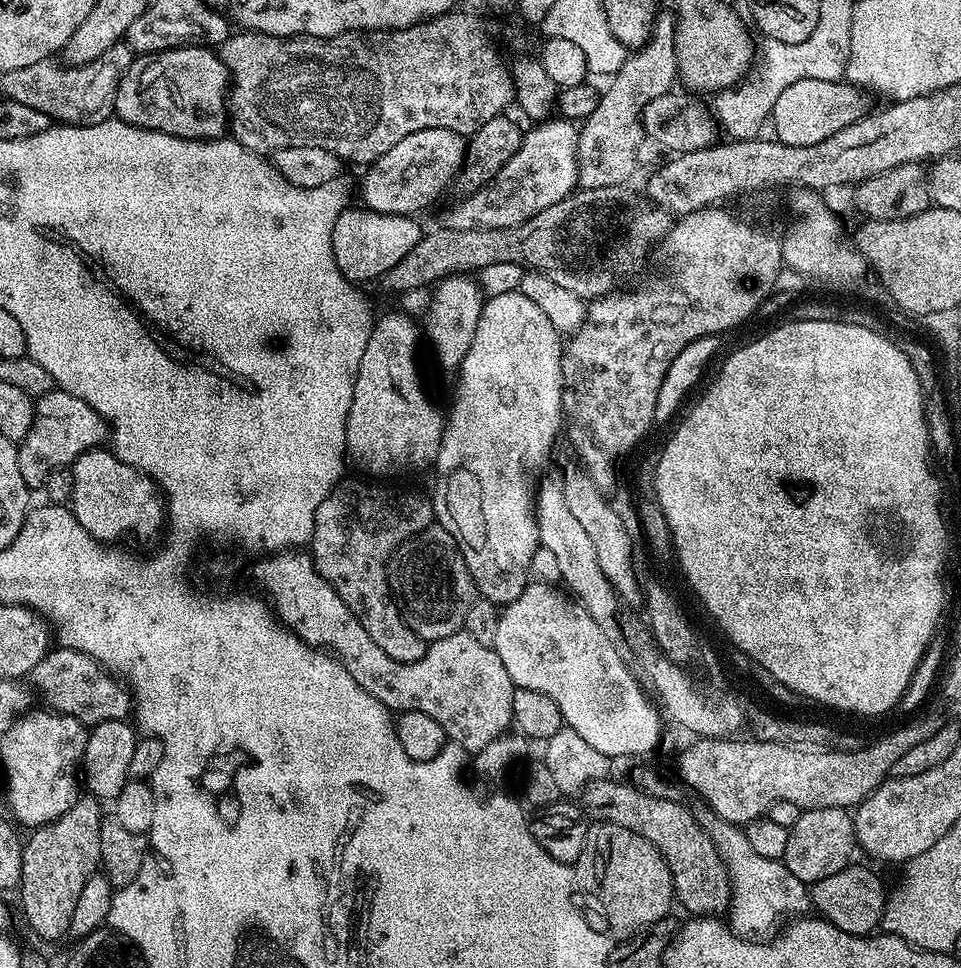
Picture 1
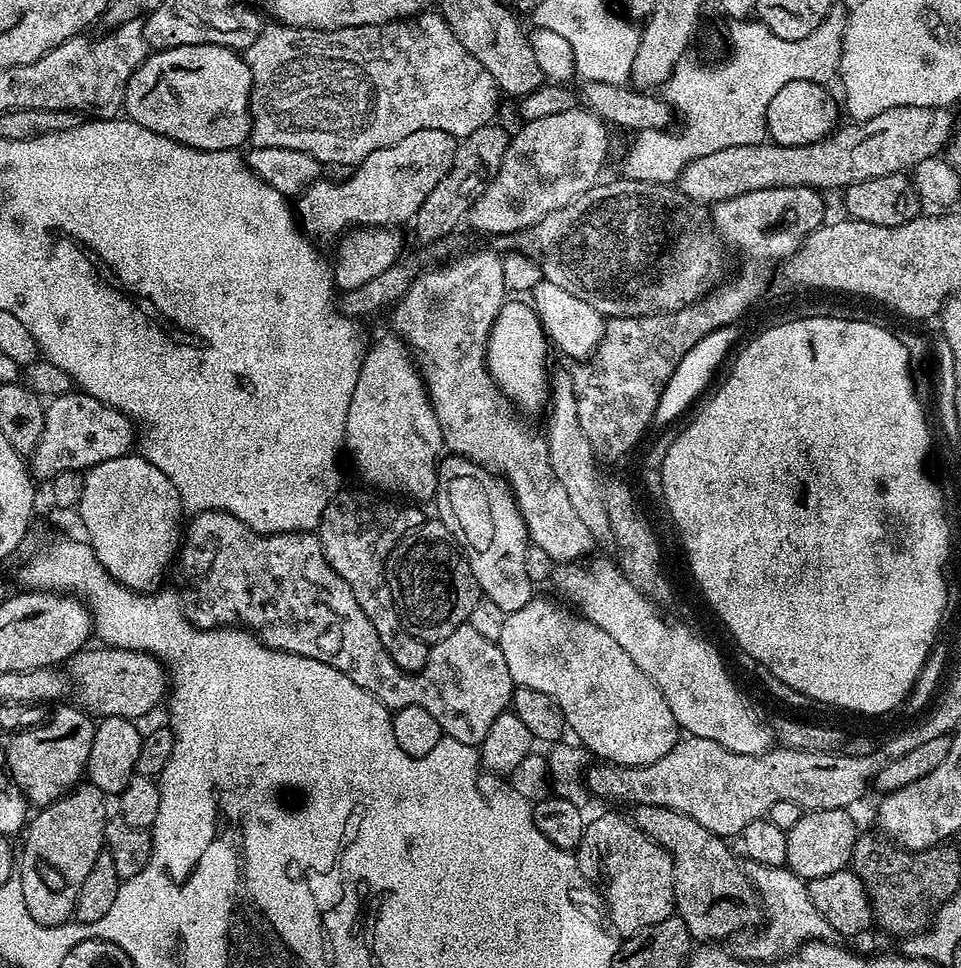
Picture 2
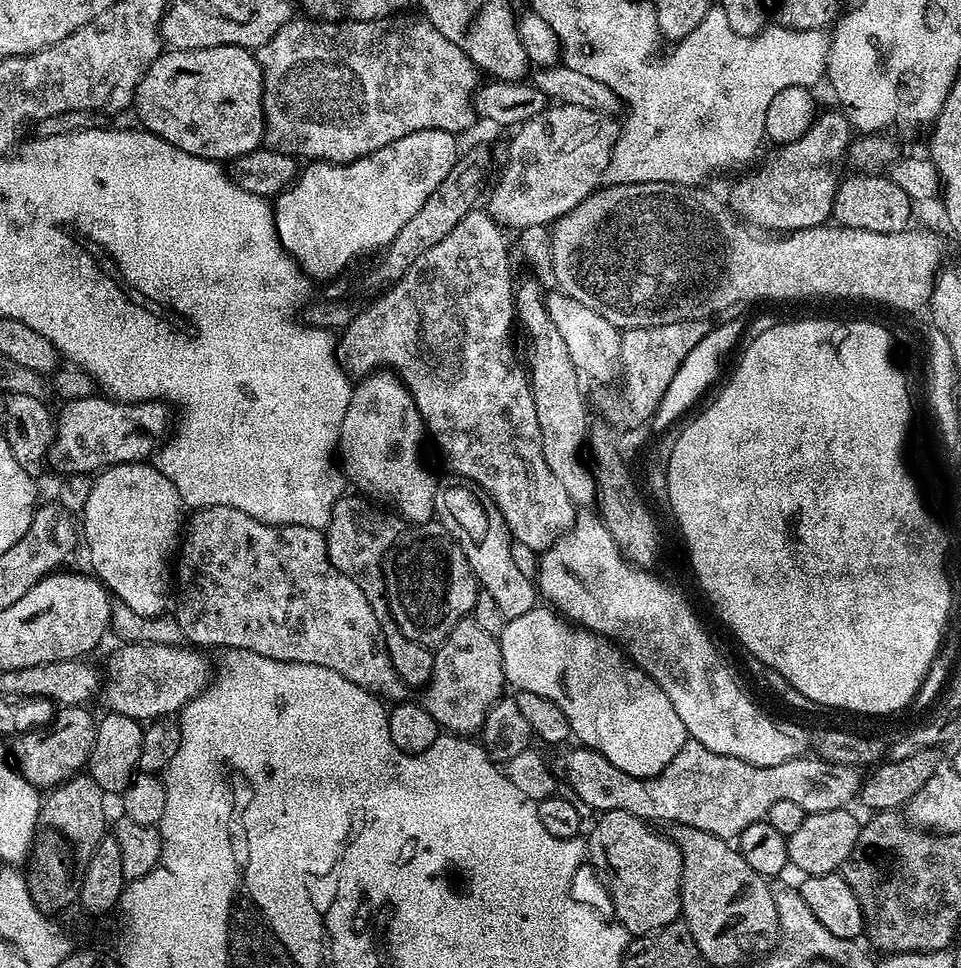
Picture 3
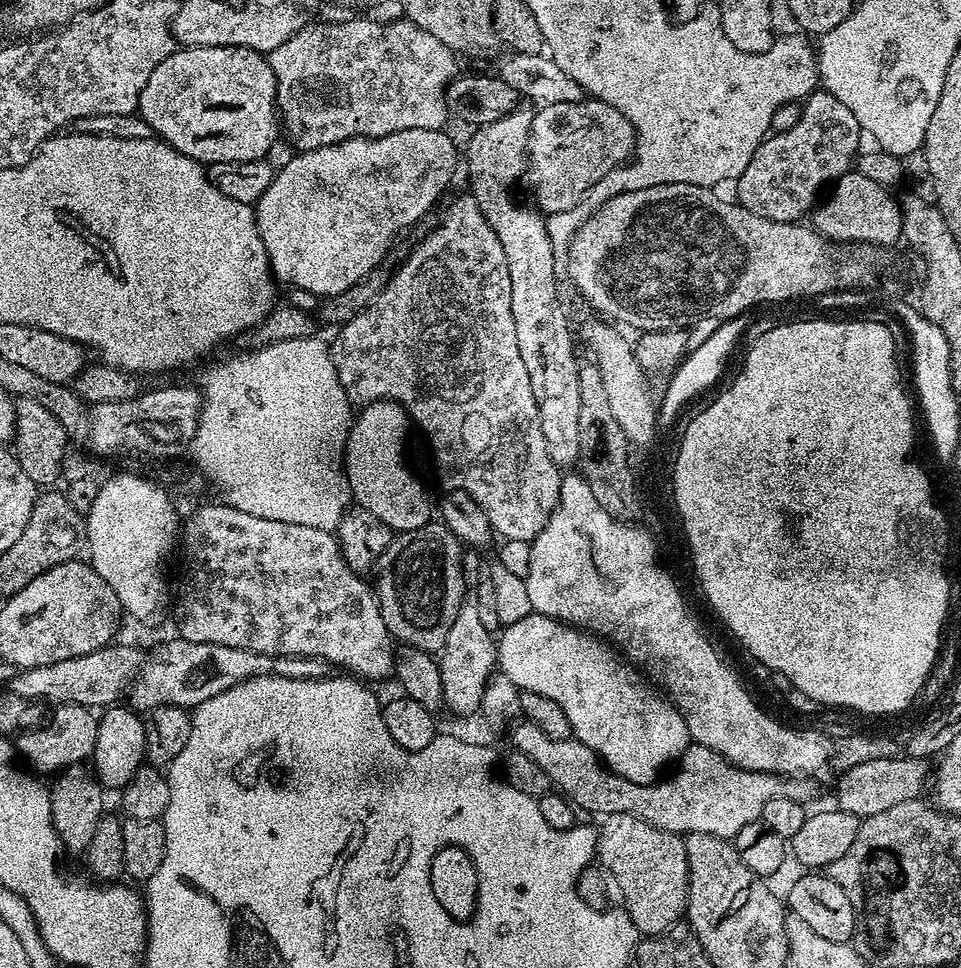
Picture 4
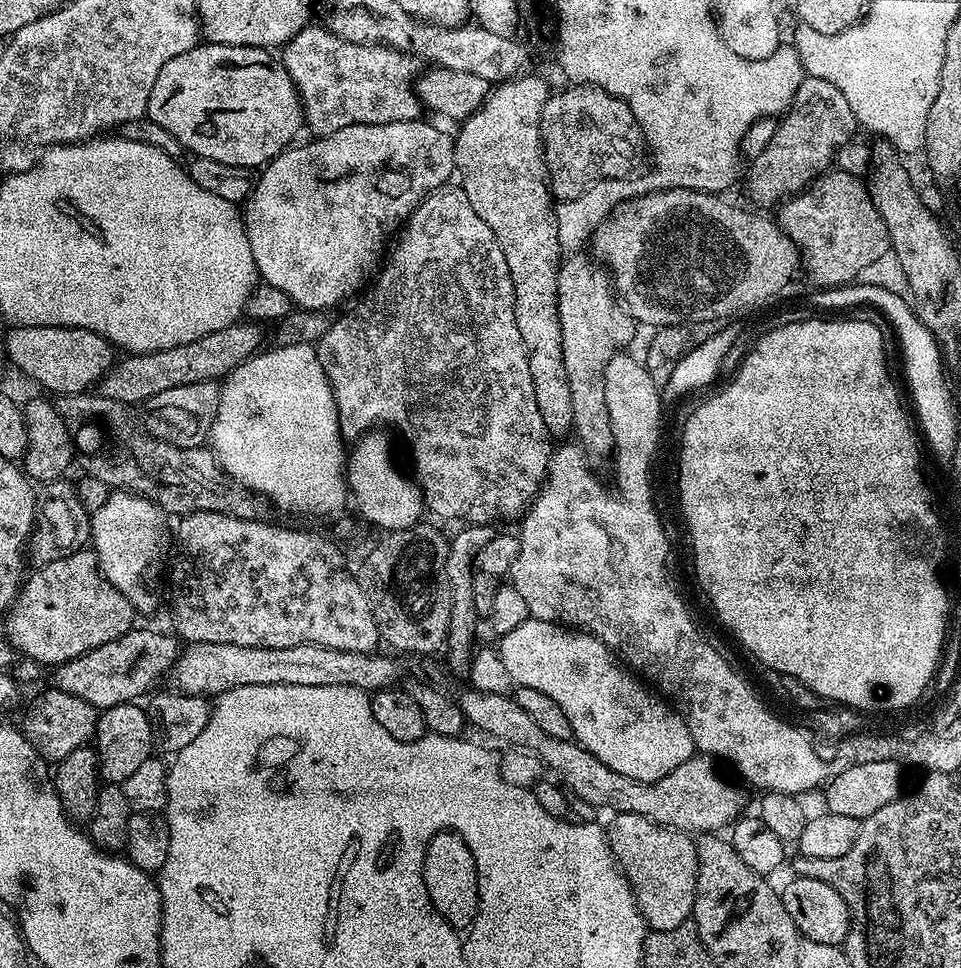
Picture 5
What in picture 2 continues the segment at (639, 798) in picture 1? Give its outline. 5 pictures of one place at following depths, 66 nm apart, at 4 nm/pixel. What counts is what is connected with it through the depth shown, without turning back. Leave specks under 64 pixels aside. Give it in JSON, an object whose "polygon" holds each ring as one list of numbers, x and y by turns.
{"polygon":[[637,804,634,811,636,813,630,816,632,823,670,854,676,879,676,912,682,922,686,922,693,941,724,942,727,936,734,935,739,928,761,917,762,909,749,873,740,869,735,854,728,849,729,841,725,837,714,835,706,830,706,826,694,822,694,818,678,814,678,810]]}

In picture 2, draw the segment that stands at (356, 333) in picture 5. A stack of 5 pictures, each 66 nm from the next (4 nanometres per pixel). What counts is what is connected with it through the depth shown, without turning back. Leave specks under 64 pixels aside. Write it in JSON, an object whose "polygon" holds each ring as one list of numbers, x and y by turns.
{"polygon":[[480,248,457,260,452,258,439,266,421,271,406,294,391,309,391,331,408,345,412,359,420,370,424,389,428,391,428,401,432,403,434,418,438,420,442,432,445,449,449,453,464,456,472,463,507,480,512,489,512,497,516,500,516,509,526,522,529,541,538,550,546,550,546,554,554,562,580,562,594,547,594,541,590,530,586,530,586,522,578,518,566,489,562,482,558,482,558,477,550,466,547,439,541,433,539,436,538,433,531,432,524,425,525,417,511,400,500,393,499,386,492,381,492,375,488,372,490,330,498,318,500,308,506,303,503,262,495,251,492,252]]}

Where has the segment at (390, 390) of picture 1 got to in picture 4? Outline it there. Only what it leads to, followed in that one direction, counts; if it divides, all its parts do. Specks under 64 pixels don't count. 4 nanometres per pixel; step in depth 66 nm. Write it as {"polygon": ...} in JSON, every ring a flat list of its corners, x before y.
{"polygon":[[376,400,373,404,363,405,359,411,351,421,344,443,344,473,353,501,359,507,370,510,374,518,382,518,393,533,426,526,433,519,434,504,428,501,423,482,408,469,404,461,404,439,410,429,407,412,395,400]]}

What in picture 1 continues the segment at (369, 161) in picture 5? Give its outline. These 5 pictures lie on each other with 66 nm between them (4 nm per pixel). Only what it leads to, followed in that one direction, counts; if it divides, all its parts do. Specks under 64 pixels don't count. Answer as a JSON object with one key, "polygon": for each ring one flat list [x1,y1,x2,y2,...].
{"polygon":[[418,130,390,146,386,154,367,165,364,185,359,185,358,196,363,207,388,215,412,216,428,208,455,181,464,167,465,137,454,130]]}

